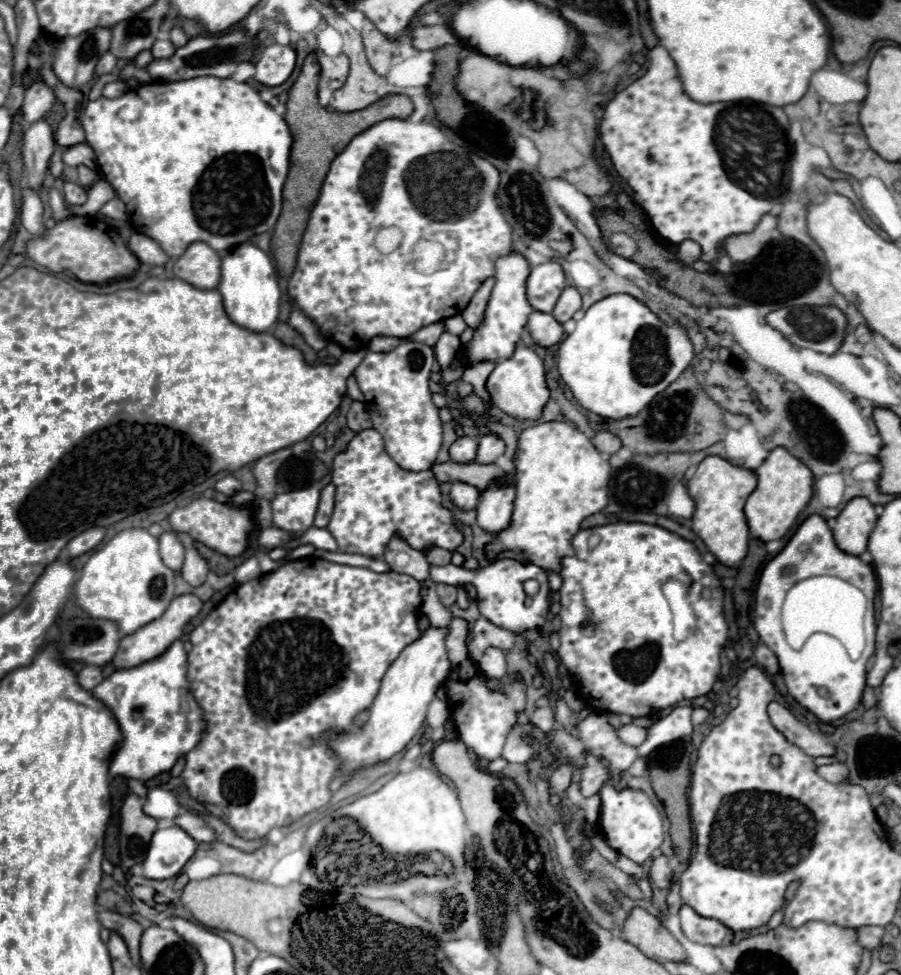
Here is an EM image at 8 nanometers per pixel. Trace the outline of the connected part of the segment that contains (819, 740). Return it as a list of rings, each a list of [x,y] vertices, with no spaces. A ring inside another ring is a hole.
[[[772,701],[768,705],[768,717],[772,721],[772,725],[796,747],[800,747],[806,755],[810,757],[820,757],[820,755],[834,755],[834,745],[830,745],[830,741],[812,731],[808,725],[800,723],[786,707],[782,707],[780,703]]]

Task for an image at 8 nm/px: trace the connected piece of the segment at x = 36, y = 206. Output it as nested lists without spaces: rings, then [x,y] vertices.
[[[26,189],[24,191],[24,203],[22,203],[20,221],[22,221],[22,225],[26,227],[26,231],[32,237],[44,237],[46,235],[46,225],[44,225],[42,213],[44,213],[44,209],[42,209],[40,195],[36,191]]]

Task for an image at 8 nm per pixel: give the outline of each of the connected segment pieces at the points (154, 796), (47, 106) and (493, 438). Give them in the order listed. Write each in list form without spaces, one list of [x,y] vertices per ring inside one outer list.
[[[154,787],[148,791],[148,797],[144,801],[146,815],[150,815],[154,819],[176,819],[176,815],[180,815],[180,811],[182,811],[182,805],[178,803],[174,793],[160,789],[160,787]]]
[[[42,81],[32,83],[26,89],[24,103],[22,103],[24,121],[26,123],[40,121],[54,107],[54,103],[56,103],[56,95],[54,95],[54,91],[46,83],[42,83]]]
[[[486,433],[478,439],[478,463],[494,463],[502,453],[504,453],[506,445],[500,439],[500,435],[496,433]]]

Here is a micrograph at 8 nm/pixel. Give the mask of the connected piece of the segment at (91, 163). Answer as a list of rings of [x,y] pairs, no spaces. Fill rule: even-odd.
[[[80,143],[80,145],[70,147],[70,149],[64,153],[62,159],[64,159],[64,163],[70,165],[70,167],[86,165],[88,169],[96,169],[96,157],[94,157],[94,151],[92,151],[86,143]]]

